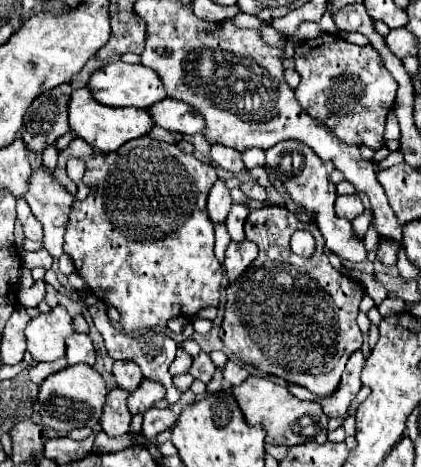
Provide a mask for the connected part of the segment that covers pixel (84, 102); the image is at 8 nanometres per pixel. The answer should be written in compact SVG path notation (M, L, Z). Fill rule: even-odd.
M86 88L74 90L70 94L68 124L70 124L70 132L76 138L82 138L84 142L88 142L90 146L94 146L102 152L116 152L124 142L144 136L152 128L152 122L150 122L146 110L102 106L100 102L94 102L94 98L90 98L90 90L86 90Z

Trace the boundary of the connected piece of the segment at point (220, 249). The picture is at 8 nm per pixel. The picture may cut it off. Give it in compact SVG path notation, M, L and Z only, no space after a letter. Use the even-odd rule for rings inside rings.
M216 226L216 248L214 248L214 254L218 260L224 260L224 252L230 244L230 234L226 230L226 226Z

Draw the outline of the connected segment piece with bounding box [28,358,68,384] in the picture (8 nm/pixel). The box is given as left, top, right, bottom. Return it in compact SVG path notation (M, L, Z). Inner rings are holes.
M60 358L60 360L54 360L54 362L34 362L34 366L28 370L28 374L30 374L32 382L42 384L50 374L60 372L66 366L68 366L66 358Z

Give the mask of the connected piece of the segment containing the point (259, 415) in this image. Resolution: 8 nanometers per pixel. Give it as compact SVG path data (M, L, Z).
M248 376L240 386L232 386L230 394L236 398L242 416L248 426L260 424L266 430L266 442L278 446L294 446L304 442L326 442L328 440L328 418L316 402L294 398L284 386L274 384L262 376Z

